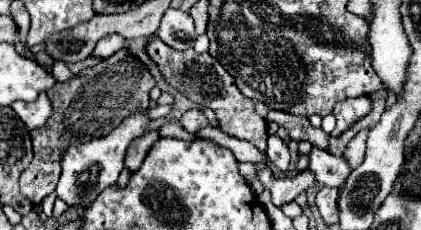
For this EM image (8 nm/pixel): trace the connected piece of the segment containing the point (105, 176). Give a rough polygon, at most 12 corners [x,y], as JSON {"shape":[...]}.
{"shape":[[149,107],[107,137],[69,147],[57,197],[87,207],[117,183]]}

